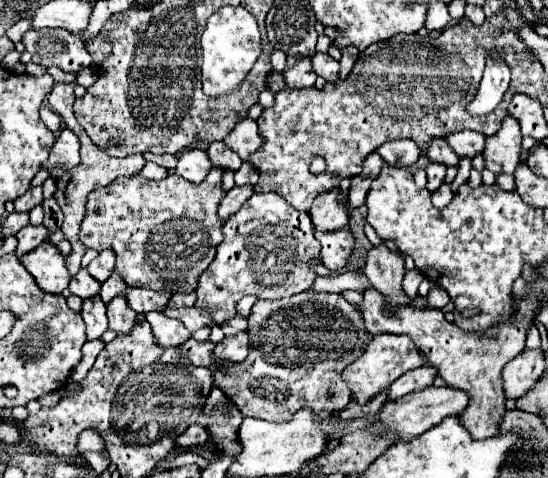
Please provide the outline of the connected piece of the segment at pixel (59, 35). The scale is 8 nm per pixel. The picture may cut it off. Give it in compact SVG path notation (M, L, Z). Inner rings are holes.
M29 30L23 40L25 50L31 52L31 60L41 66L57 66L65 72L81 72L91 64L91 54L85 50L79 34L67 30Z

